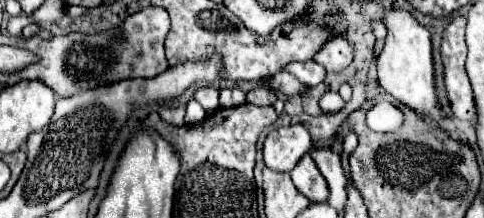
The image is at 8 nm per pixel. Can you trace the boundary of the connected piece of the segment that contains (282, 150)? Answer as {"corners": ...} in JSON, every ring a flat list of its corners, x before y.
{"corners":[[304,125,280,127,264,141,264,163,272,171,292,171,304,153,312,149,310,133]]}

